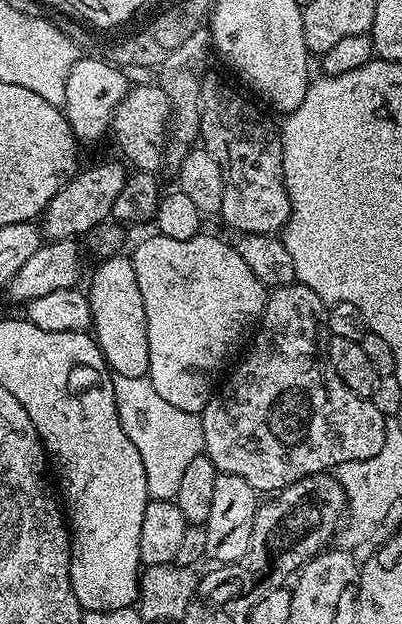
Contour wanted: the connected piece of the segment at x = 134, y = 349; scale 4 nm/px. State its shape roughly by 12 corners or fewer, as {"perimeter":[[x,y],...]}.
{"perimeter":[[132,257],[89,282],[97,347],[116,376],[149,373],[147,312]]}

